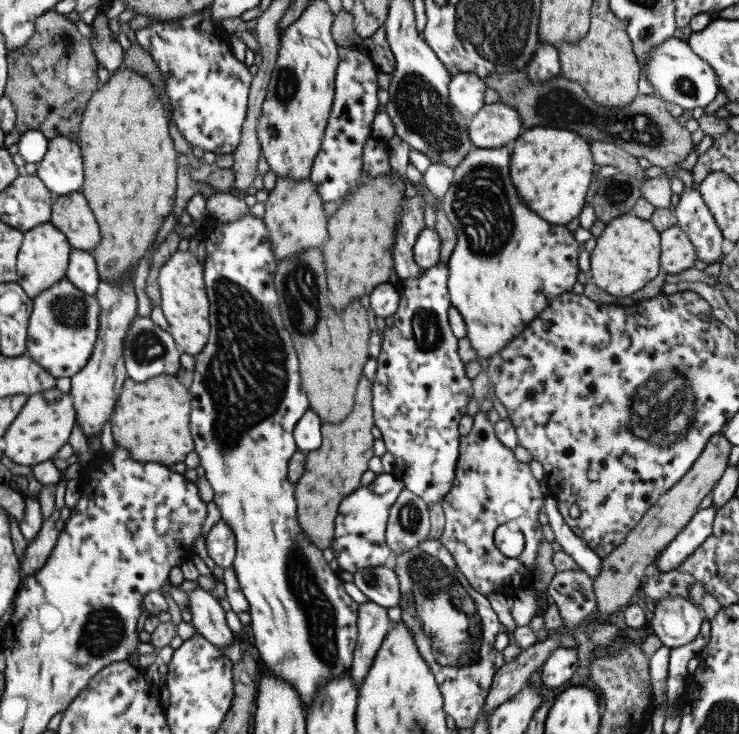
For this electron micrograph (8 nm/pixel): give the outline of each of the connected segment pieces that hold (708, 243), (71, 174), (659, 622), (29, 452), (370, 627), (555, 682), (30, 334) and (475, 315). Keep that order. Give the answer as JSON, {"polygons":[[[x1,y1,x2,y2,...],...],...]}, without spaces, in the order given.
{"polygons":[[[697,185,683,188,683,192,676,197,673,213,677,218,676,225,689,236,695,246,697,258,708,264,723,258,722,231]],[[56,136,49,140,46,154,37,163,36,175,54,196,71,194,83,187,83,162,78,141]],[[669,596,655,602,654,607,648,623,649,632,658,636,666,648,691,643,705,621,700,615,700,608,688,597]],[[54,386,50,390,29,396,19,416,16,416,3,436,6,442,3,454,22,466,34,467,45,460,53,460,58,450,68,443,75,424,76,412,69,393,64,393]],[[370,600,359,604,358,638,350,668,352,680,358,690,390,629,390,624,387,608]],[[565,644,556,647,546,659,542,667,542,684,556,690,562,686,568,679,572,678,572,674,576,670,578,662,578,651,575,648,568,648]],[[66,278,32,299,33,310,27,330,25,355,53,377,71,378,88,362,95,348,100,323,96,296,84,295]],[[510,147,500,148,478,148,470,150,470,152,460,161,458,166,453,168,453,181,450,183,449,189,445,192,441,200,441,206,446,213,448,220,454,227,457,234,457,243,455,244,452,254,449,256,447,282,448,293,450,296,453,308,456,308,466,324,467,335,466,338,470,340,471,347,475,350,477,358,488,359,498,354,504,346,508,346,516,336,520,336,520,332,524,328,528,328,528,324,532,324,532,320,536,316,546,310,546,306,552,302,552,299,564,292,571,292,574,284,576,284,577,276,582,274,578,267,578,246,579,242,576,240,574,233,571,233,566,226,553,225,547,220,541,219,528,205,521,199,521,196,516,190,515,184,512,182,510,174]]]}

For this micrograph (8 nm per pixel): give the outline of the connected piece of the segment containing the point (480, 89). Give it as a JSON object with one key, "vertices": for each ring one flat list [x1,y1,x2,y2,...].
{"vertices":[[458,72,452,75,449,97,457,111,467,119,467,123,485,105,487,89,484,79,472,72]]}

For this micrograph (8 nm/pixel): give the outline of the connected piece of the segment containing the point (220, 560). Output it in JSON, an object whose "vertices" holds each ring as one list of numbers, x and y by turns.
{"vertices":[[221,518,204,536,208,555,223,569,230,567,235,560,234,535,228,523]]}

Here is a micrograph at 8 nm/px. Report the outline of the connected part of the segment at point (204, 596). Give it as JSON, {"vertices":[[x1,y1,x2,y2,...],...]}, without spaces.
{"vertices":[[202,588,194,589,188,594,191,623,198,633,224,653,223,648,234,644,237,639,226,623,226,611,216,597]]}

